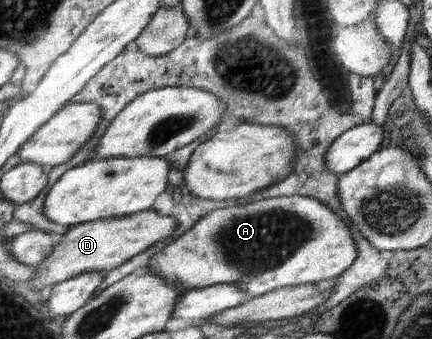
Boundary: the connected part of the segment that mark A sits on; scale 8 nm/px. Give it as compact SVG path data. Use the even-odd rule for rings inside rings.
M284 196L211 211L149 259L146 270L160 274L171 284L180 284L186 290L236 284L247 293L248 298L255 298L286 286L334 279L346 271L356 257L358 253L350 227L330 206L313 197Z

